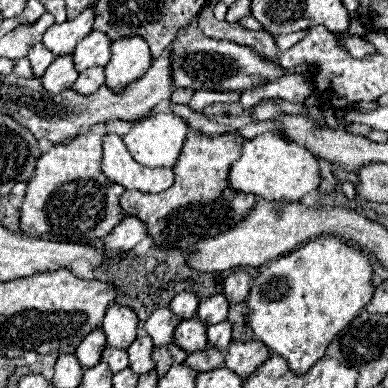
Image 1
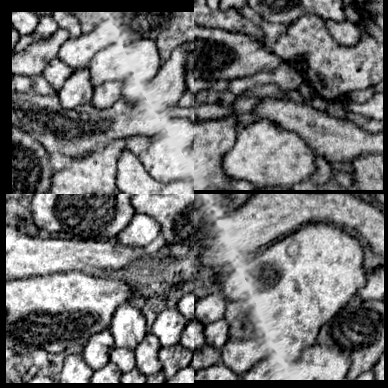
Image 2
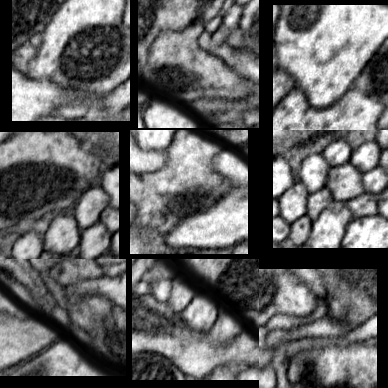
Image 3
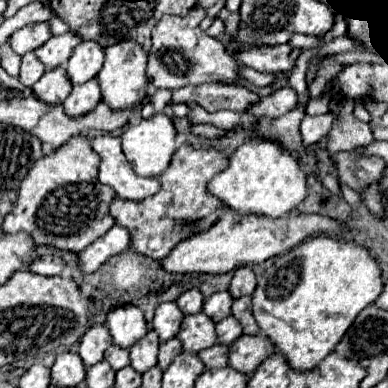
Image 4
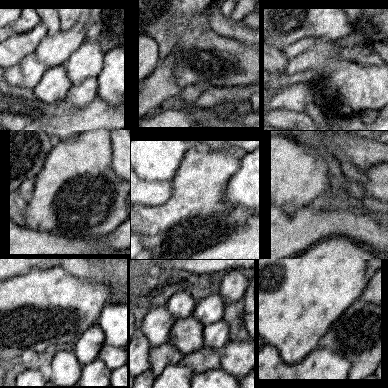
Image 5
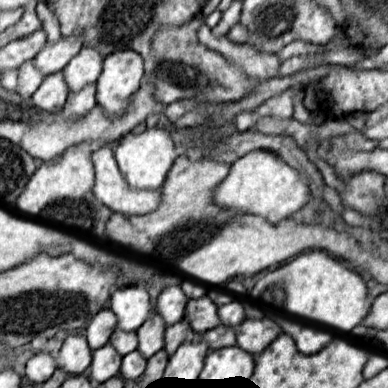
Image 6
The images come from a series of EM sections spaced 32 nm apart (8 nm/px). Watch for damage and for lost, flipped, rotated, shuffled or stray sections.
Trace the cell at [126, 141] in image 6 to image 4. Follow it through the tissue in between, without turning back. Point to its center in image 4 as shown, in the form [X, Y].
[149, 145]

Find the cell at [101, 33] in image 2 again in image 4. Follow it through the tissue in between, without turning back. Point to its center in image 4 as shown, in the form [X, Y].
[56, 53]

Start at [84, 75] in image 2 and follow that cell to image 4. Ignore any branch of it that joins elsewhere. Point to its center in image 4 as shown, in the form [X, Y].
[54, 88]

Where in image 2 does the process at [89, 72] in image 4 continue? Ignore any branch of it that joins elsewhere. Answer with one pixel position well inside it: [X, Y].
[112, 63]

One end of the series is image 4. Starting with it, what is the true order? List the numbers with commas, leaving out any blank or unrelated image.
4, 3, 6, 5, 1, 2

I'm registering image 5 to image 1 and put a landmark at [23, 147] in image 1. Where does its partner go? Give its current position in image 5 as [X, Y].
[33, 141]

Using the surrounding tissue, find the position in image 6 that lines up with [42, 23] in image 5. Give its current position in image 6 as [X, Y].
[43, 27]

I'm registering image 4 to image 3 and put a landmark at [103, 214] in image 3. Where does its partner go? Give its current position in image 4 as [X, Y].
[106, 353]

